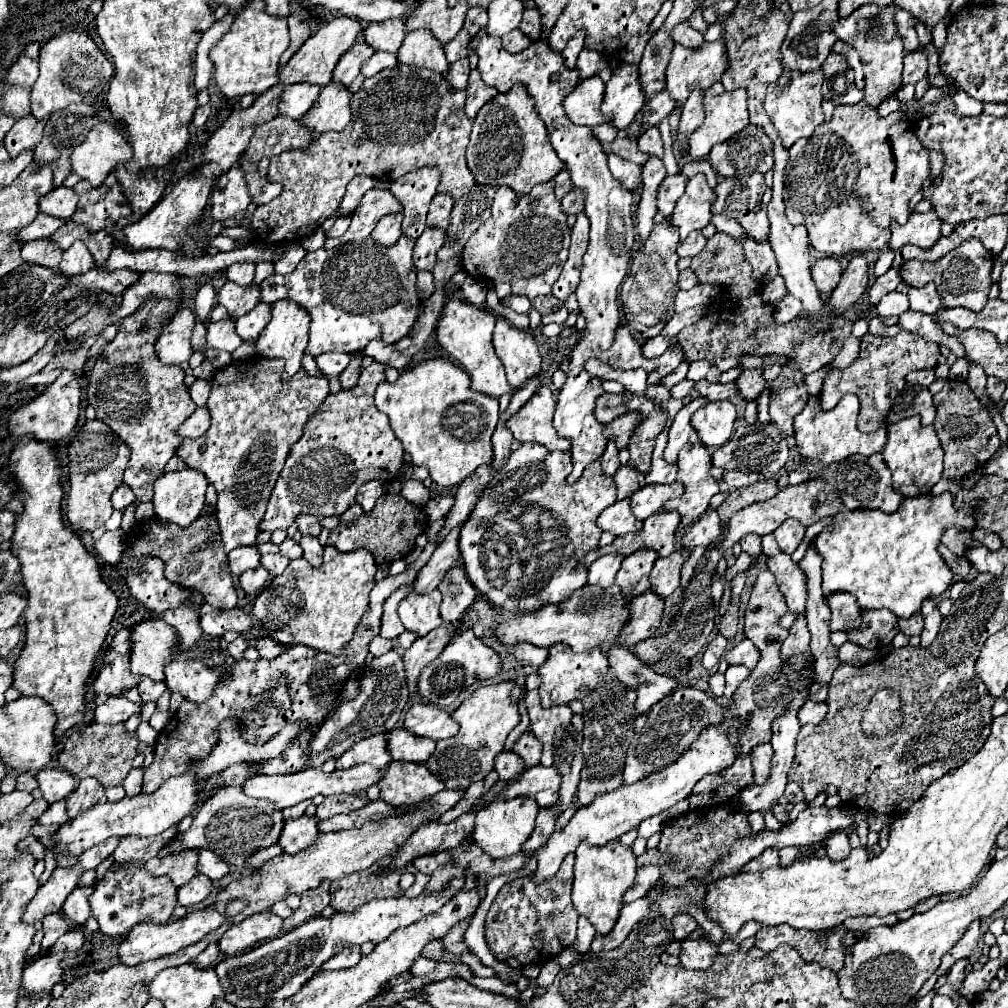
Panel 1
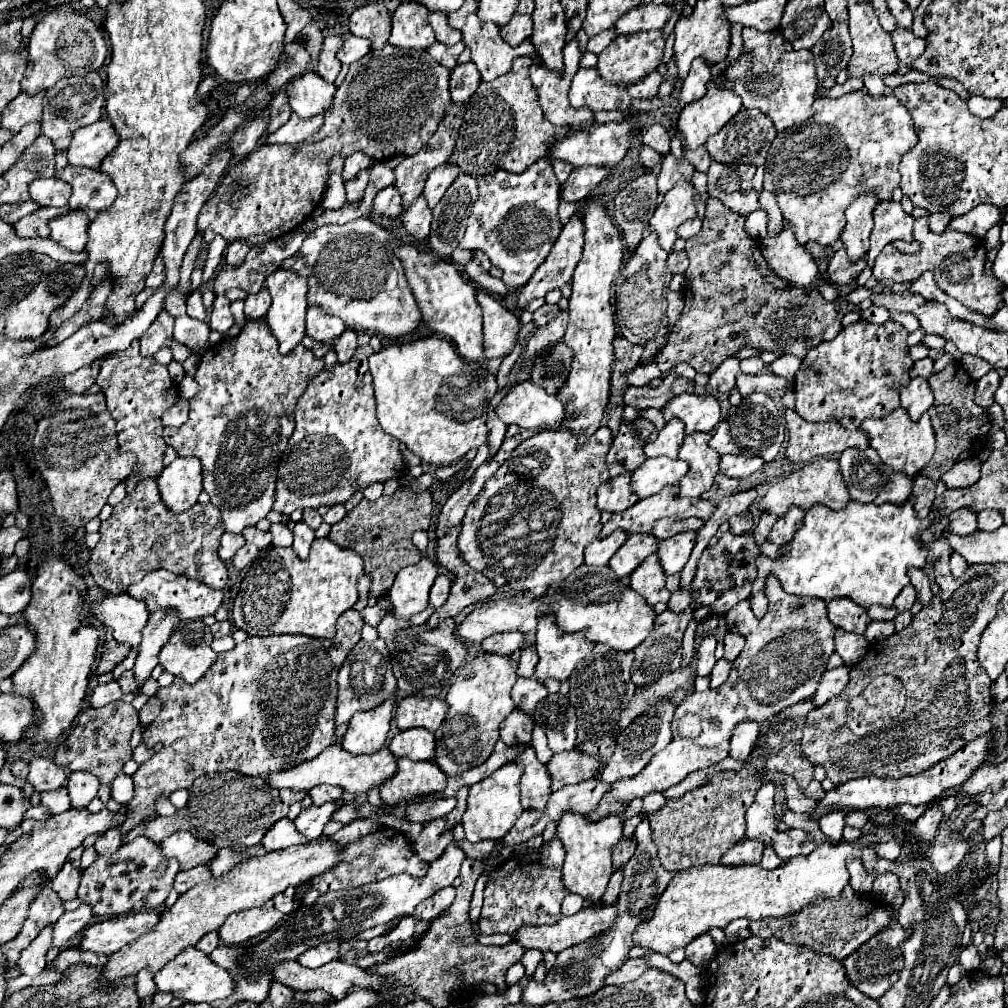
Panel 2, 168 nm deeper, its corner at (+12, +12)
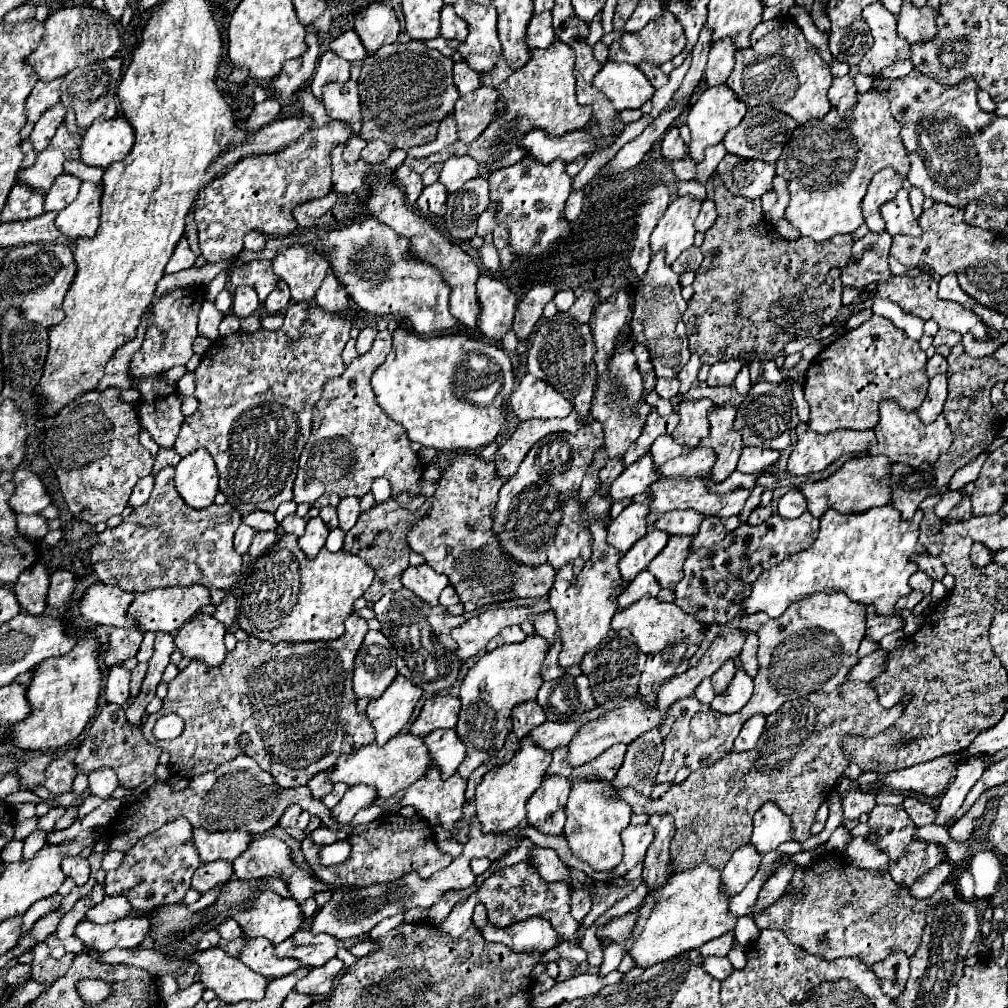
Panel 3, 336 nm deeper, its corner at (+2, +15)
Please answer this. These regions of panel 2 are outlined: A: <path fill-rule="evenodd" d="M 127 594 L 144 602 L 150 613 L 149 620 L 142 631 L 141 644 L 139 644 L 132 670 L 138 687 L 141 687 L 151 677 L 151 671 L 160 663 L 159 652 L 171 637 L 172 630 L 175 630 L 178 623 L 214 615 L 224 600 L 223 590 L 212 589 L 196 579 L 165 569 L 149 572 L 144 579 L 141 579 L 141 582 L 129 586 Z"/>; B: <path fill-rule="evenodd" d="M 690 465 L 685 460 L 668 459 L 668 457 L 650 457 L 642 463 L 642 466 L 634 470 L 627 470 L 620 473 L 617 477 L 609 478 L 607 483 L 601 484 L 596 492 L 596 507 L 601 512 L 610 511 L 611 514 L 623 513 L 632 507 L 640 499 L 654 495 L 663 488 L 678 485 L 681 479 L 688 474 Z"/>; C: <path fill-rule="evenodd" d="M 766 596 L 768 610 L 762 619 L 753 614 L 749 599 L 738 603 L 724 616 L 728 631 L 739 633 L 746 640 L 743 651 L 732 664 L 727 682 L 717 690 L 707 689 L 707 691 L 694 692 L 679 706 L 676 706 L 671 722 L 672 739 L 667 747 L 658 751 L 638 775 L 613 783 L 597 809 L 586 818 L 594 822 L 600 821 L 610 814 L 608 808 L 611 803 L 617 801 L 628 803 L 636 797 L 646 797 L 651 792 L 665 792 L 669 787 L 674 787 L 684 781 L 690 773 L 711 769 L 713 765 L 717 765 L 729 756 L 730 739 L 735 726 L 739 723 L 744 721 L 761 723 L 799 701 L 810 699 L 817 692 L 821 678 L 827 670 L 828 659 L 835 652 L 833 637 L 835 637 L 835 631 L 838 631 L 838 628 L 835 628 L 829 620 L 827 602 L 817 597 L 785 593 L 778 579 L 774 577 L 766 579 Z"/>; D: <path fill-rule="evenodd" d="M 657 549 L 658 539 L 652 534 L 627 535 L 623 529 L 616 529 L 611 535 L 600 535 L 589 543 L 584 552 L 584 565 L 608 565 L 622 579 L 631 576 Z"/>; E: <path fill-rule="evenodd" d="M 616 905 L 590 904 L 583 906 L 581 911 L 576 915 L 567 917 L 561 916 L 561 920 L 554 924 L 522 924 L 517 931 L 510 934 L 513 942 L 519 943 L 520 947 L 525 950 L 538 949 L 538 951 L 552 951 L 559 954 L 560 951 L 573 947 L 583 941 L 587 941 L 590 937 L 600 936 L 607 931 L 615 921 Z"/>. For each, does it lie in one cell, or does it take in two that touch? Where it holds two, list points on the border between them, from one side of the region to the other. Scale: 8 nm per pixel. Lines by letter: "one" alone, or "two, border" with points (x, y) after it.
A: two, border (150, 614), (154, 610), (167, 609), (173, 612), (180, 620)
B: two, border (634, 470), (629, 487), (640, 497)
C: one
D: two, border (629, 535), (614, 552), (607, 562), (608, 564)
E: one

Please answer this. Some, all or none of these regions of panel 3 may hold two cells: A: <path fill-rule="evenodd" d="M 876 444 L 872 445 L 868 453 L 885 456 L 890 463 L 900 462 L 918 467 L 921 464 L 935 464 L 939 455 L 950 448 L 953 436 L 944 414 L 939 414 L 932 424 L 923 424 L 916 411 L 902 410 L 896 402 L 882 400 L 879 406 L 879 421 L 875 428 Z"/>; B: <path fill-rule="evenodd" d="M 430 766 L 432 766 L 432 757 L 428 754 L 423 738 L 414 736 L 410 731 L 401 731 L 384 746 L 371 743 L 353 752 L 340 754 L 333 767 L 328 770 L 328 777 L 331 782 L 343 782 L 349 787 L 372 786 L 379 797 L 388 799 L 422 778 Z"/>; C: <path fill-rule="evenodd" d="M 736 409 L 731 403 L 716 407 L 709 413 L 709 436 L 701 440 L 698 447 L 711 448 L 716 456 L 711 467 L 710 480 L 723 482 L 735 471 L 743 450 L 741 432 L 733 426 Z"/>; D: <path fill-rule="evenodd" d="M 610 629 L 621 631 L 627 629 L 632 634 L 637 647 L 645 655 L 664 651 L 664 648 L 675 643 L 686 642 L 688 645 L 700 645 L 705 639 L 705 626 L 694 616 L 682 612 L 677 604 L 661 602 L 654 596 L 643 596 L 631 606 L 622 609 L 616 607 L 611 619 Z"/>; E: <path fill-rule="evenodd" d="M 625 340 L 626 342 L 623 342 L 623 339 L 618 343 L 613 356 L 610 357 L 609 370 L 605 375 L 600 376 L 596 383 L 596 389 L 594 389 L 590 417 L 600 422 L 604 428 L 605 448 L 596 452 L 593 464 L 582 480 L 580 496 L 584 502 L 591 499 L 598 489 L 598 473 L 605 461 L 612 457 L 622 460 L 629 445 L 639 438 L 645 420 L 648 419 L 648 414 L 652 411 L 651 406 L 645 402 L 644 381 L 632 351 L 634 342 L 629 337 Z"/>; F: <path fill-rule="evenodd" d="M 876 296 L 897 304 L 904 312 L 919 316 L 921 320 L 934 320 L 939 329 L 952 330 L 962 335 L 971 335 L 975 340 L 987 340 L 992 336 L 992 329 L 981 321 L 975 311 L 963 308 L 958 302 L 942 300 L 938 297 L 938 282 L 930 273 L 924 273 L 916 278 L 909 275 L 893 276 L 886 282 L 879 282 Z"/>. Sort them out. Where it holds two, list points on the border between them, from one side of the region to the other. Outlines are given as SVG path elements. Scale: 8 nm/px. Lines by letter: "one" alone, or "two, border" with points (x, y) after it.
A: one
B: one
C: one
D: one
E: one
F: one

